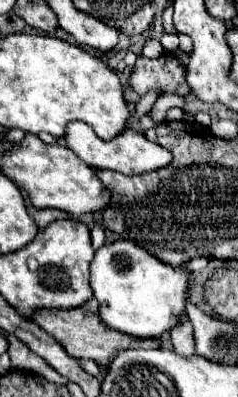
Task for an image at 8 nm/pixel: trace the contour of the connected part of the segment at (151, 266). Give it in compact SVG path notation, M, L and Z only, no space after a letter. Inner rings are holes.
M123 239L105 243L91 261L91 289L99 301L99 319L113 331L123 331L137 339L161 337L177 323L185 311L187 279L189 273L185 269L173 269Z

